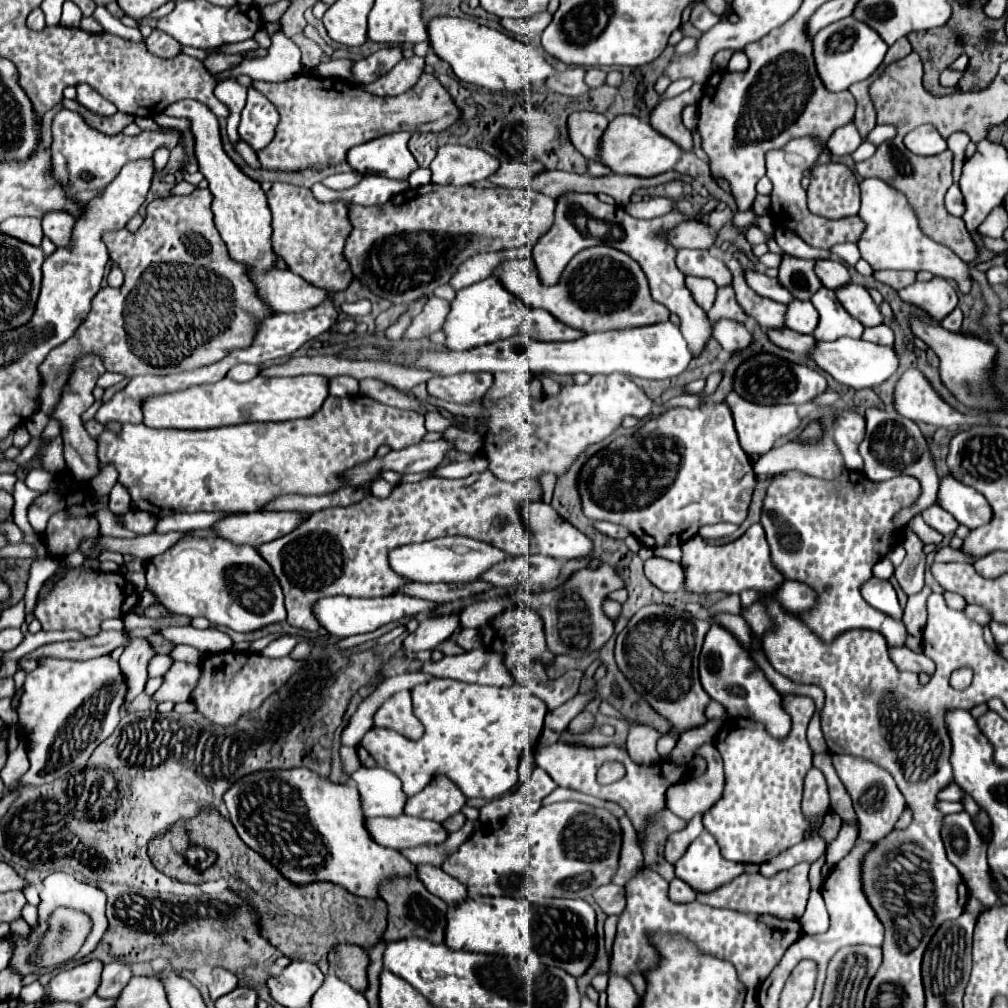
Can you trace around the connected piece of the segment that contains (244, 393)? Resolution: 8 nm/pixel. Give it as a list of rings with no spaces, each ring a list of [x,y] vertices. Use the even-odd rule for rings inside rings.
[[[303,374],[293,378],[257,376],[249,382],[235,382],[231,378],[223,378],[215,384],[201,384],[181,392],[147,396],[141,402],[141,410],[143,422],[151,428],[207,430],[243,422],[287,422],[295,418],[309,418],[321,408],[327,394],[327,378],[319,374]]]

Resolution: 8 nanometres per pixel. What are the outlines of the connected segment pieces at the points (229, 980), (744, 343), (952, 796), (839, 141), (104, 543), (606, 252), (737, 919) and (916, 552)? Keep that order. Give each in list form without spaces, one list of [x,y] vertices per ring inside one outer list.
[[[213,968],[213,982],[209,984],[209,996],[211,1000],[217,1000],[225,994],[229,994],[237,986],[237,976],[223,968]]]
[[[721,320],[719,324],[715,324],[713,326],[713,338],[729,354],[745,350],[753,342],[753,336],[747,332],[747,328],[735,320]]]
[[[949,784],[945,786],[939,794],[937,794],[937,800],[949,800],[949,802],[959,802],[963,798],[963,790],[957,786],[957,784]]]
[[[851,122],[851,124],[847,124],[847,126],[833,132],[831,140],[827,142],[827,150],[833,156],[845,156],[845,154],[853,154],[861,142],[863,140],[861,140],[855,124]]]
[[[167,532],[167,534],[147,534],[137,538],[109,538],[101,536],[99,546],[105,550],[115,550],[121,554],[131,554],[137,560],[151,560],[153,556],[169,550],[175,542],[179,542],[187,532]]]
[[[593,246],[577,252],[567,264],[561,282],[551,288],[539,282],[537,268],[531,258],[503,260],[491,272],[491,276],[495,276],[503,284],[503,288],[517,296],[525,306],[543,308],[563,324],[579,328],[583,332],[647,326],[665,322],[671,316],[671,312],[663,304],[651,298],[649,284],[641,266],[631,256],[611,246]]]
[[[639,870],[627,884],[627,906],[617,920],[617,934],[613,942],[611,970],[619,976],[627,976],[631,972],[643,972],[653,968],[659,960],[655,948],[647,940],[647,932],[681,932],[689,940],[693,940],[703,952],[729,960],[739,974],[739,980],[753,990],[759,986],[771,970],[779,964],[783,952],[801,936],[801,926],[797,920],[779,920],[769,914],[743,914],[735,910],[719,910],[699,902],[691,904],[675,904],[667,898],[669,884],[653,870]]]
[[[905,528],[903,532],[903,548],[907,550],[905,560],[899,568],[895,568],[895,578],[899,580],[899,586],[907,596],[917,594],[923,588],[923,574],[925,574],[925,552],[923,542],[917,538],[917,534],[911,528]]]

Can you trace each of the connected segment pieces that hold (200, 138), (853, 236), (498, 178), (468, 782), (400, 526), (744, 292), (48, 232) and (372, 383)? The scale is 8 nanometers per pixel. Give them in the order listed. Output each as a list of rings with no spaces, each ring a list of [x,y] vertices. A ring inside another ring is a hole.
[[[179,100],[179,102],[171,104],[165,110],[165,114],[175,116],[175,118],[187,118],[191,122],[199,172],[209,182],[209,192],[213,194],[211,212],[213,212],[215,228],[219,230],[223,242],[227,244],[229,256],[235,262],[247,266],[249,280],[253,282],[257,296],[273,312],[299,312],[299,310],[307,310],[311,306],[319,306],[327,298],[327,292],[307,284],[301,276],[293,274],[291,270],[277,266],[277,256],[271,246],[273,228],[271,228],[271,210],[267,206],[267,196],[261,190],[261,186],[257,182],[253,182],[249,176],[245,176],[233,164],[233,160],[225,154],[225,150],[221,146],[217,116],[205,104],[195,102],[195,100]]]
[[[799,138],[799,140],[791,140],[785,148],[767,154],[767,178],[773,185],[769,216],[773,218],[775,228],[795,232],[799,238],[803,238],[813,248],[831,250],[831,246],[843,244],[843,242],[857,244],[865,230],[865,222],[859,216],[829,220],[829,218],[821,218],[809,212],[807,196],[805,196],[805,190],[801,188],[801,178],[803,178],[803,170],[809,170],[817,162],[817,156],[821,150],[823,150],[823,144],[817,144],[815,140]]]
[[[503,162],[495,174],[489,176],[489,182],[503,188],[531,188],[531,180],[535,178],[535,172],[529,170],[523,162]]]
[[[431,680],[411,688],[415,696],[415,716],[425,726],[419,740],[409,740],[399,732],[387,728],[371,728],[357,747],[360,762],[373,760],[375,766],[383,766],[399,776],[403,782],[403,792],[415,796],[421,792],[435,776],[445,776],[459,786],[467,798],[499,798],[509,792],[517,782],[517,766],[523,750],[531,748],[543,730],[543,702],[535,698],[521,684],[511,684],[509,688],[475,686],[475,684],[443,684],[443,680]]]
[[[491,472],[471,474],[461,480],[445,480],[445,478],[425,478],[413,484],[399,484],[387,498],[367,496],[365,500],[347,506],[347,508],[327,508],[321,512],[311,514],[295,532],[281,536],[273,542],[257,546],[257,552],[263,560],[271,566],[273,574],[277,576],[283,594],[285,594],[285,608],[287,608],[287,622],[295,628],[315,632],[319,624],[315,624],[315,616],[311,616],[311,604],[323,596],[359,596],[359,598],[373,598],[373,596],[391,596],[395,588],[405,580],[399,580],[387,568],[387,552],[391,548],[435,540],[441,536],[467,536],[477,538],[481,542],[493,544],[495,548],[507,552],[509,556],[527,556],[531,548],[531,536],[523,526],[519,516],[519,506],[527,500],[539,500],[543,494],[539,484],[531,484],[531,480],[519,480],[515,484],[507,484],[503,480],[495,480]]]
[[[731,258],[727,260],[733,272],[733,290],[735,290],[735,298],[737,304],[743,308],[743,312],[751,318],[757,320],[757,324],[761,328],[781,328],[783,326],[783,312],[787,310],[783,304],[763,298],[755,292],[751,292],[751,288],[747,288],[747,284],[743,284],[743,276],[739,276],[739,268],[741,264]]]
[[[49,212],[43,218],[43,232],[49,240],[55,242],[57,248],[71,246],[71,232],[75,226],[75,218],[67,216],[67,212]]]
[[[365,378],[359,382],[359,394],[369,396],[387,406],[403,408],[403,410],[419,410],[423,406],[417,398],[407,396],[407,394],[399,392],[397,388],[391,388],[389,384],[381,384],[381,380],[373,380],[373,378]]]

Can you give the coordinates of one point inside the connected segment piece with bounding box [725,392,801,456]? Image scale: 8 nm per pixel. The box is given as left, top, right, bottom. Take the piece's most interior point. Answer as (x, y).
(758, 426)

